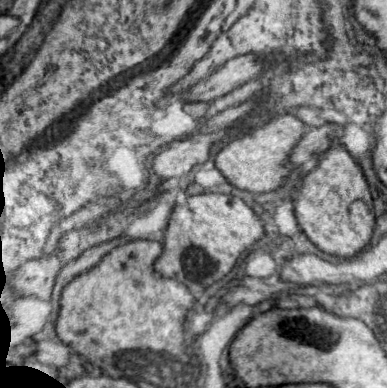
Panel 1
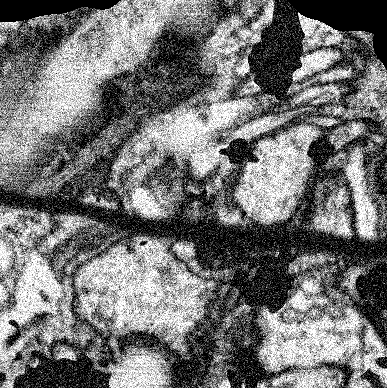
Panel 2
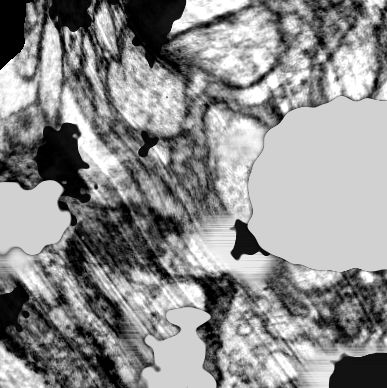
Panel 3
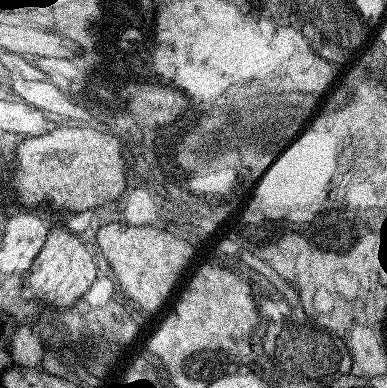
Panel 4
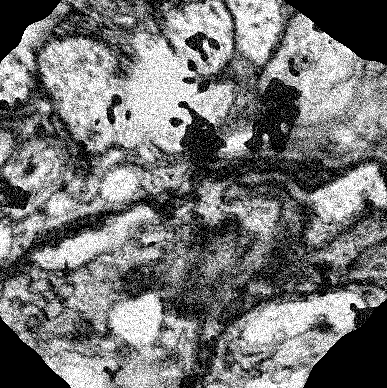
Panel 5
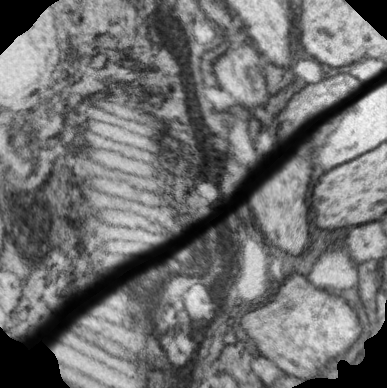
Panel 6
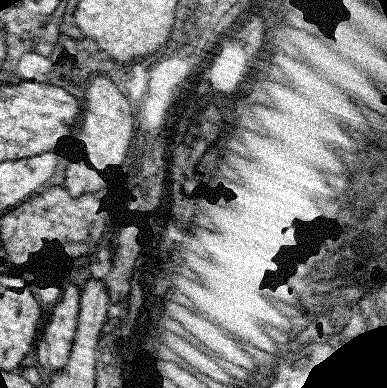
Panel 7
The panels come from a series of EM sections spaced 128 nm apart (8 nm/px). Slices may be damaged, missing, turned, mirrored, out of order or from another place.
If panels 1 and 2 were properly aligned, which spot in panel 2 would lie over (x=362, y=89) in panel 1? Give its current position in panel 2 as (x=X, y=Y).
(x=369, y=93)

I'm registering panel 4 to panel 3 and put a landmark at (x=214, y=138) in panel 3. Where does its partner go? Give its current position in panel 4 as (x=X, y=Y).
(x=131, y=227)

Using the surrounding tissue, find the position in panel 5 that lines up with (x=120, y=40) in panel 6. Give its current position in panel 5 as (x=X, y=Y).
(x=18, y=294)

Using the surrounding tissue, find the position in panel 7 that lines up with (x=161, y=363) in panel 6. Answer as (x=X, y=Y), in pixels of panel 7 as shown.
(x=279, y=29)

